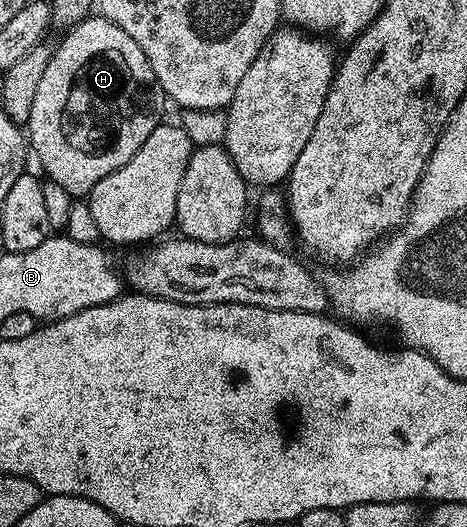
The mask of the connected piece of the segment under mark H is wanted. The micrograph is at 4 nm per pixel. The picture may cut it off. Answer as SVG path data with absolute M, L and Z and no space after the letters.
M91 16L85 18L83 22L77 22L74 26L69 27L63 34L66 35L63 36L62 43L57 43L54 46L54 54L48 60L48 68L44 71L40 85L36 88L36 97L32 100L32 116L28 123L28 146L33 157L34 154L38 157L38 162L42 165L43 172L47 174L45 177L49 181L64 188L64 192L68 192L71 196L86 196L97 182L104 180L104 176L116 172L116 168L128 164L128 160L132 160L132 156L136 156L140 144L144 144L144 140L148 140L150 133L160 124L161 118L158 117L162 114L164 98L160 93L156 76L152 72L152 64L148 64L140 44L136 44L136 40L132 40L132 36L128 36L128 32L124 32L124 28L112 24L104 17Z

